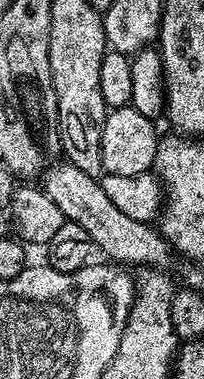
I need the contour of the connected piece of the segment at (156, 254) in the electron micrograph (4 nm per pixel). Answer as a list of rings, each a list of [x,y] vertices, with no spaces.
[[[57,161],[50,166],[43,182],[43,190],[47,197],[62,210],[68,222],[83,225],[83,229],[91,233],[91,241],[95,241],[98,252],[106,260],[117,265],[138,263],[141,269],[165,269],[168,265],[171,248],[160,230],[122,213],[116,207],[115,201],[111,201],[111,197],[103,193],[100,182],[94,176],[83,173],[83,169],[75,169],[75,165],[67,161]]]

